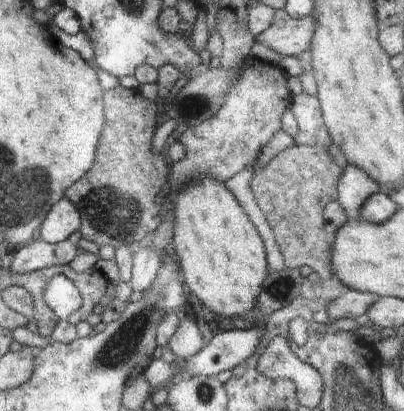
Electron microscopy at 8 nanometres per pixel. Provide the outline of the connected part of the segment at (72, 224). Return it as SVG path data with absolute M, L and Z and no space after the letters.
M63 197L47 212L39 227L39 236L46 243L60 243L80 229L79 211L70 200Z

